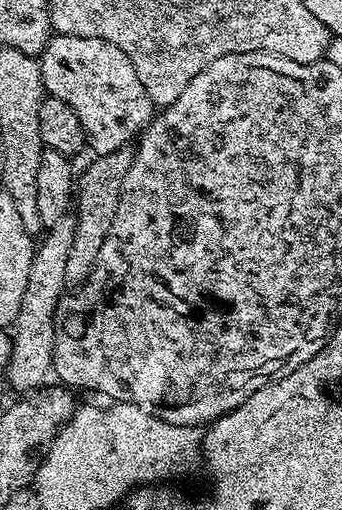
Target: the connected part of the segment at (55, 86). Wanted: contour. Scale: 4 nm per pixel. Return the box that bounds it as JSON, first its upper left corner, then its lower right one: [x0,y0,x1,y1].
[38,33,156,154]

